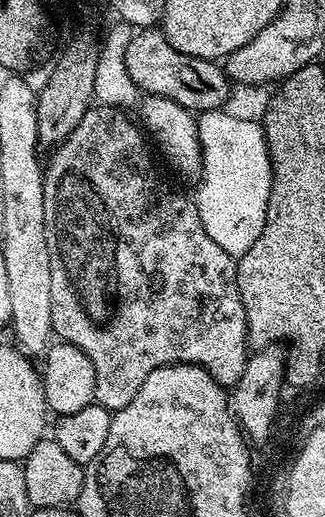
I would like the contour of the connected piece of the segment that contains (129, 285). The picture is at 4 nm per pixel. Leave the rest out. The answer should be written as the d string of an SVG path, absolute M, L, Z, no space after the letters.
M97 105L91 108L82 116L82 120L78 122L78 126L70 132L67 139L61 142L51 151L52 163L47 163L44 173L44 223L46 224L46 248L50 252L50 320L52 321L52 333L61 342L69 342L78 348L82 348L82 352L86 352L86 356L90 356L90 364L94 364L94 388L96 389L96 402L105 406L107 410L113 412L126 408L126 404L130 404L130 400L134 400L134 392L138 392L138 388L142 388L142 380L146 380L146 376L150 376L150 372L154 372L154 368L162 368L170 364L194 364L201 366L206 372L210 372L210 376L214 376L214 380L218 380L220 385L225 388L235 386L236 382L242 376L242 372L246 368L250 357L250 343L248 341L248 325L246 324L246 312L242 308L242 296L238 292L238 280L236 279L237 259L233 255L226 252L226 248L222 248L219 244L214 244L214 240L210 240L210 236L206 236L206 228L202 228L202 216L198 216L198 208L195 201L191 197L188 198L184 194L179 194L176 190L164 186L164 182L160 179L160 174L156 171L156 162L152 159L153 151L150 149L149 139L146 137L145 131L141 129L135 121L131 122L127 118L129 116L123 109L115 106Z

